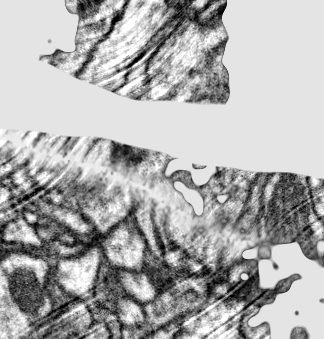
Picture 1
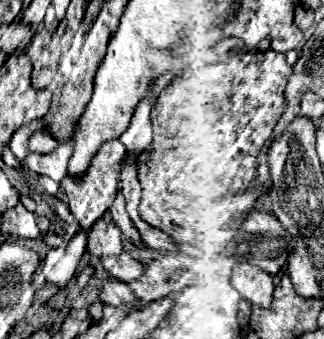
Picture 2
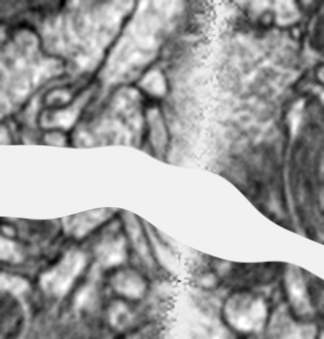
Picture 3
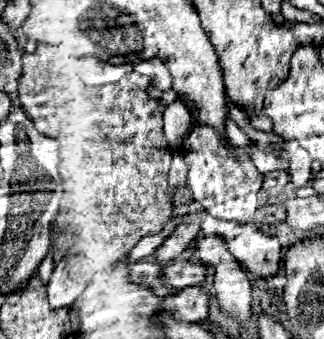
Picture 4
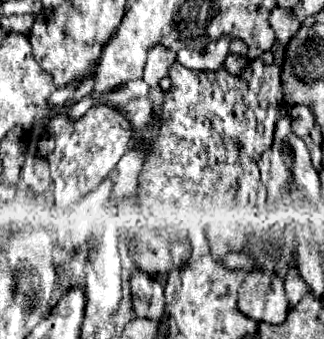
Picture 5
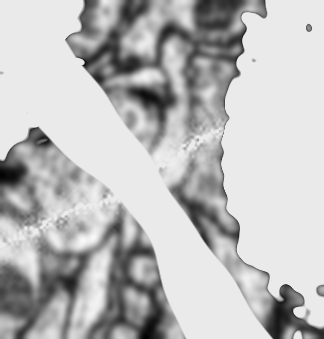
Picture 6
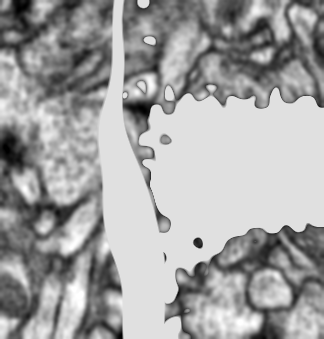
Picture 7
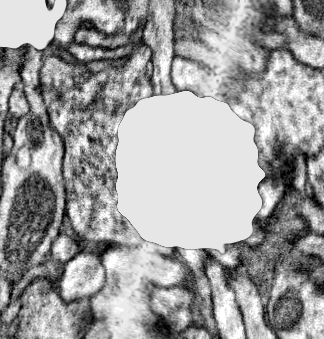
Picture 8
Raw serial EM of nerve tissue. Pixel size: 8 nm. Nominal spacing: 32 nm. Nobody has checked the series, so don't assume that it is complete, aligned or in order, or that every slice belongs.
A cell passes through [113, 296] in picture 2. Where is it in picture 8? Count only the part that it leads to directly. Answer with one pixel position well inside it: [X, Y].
[172, 307]

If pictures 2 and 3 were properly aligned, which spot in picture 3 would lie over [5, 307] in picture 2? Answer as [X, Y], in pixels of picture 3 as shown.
[5, 328]

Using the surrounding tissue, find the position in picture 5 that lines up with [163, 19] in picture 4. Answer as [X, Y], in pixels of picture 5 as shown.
[154, 11]

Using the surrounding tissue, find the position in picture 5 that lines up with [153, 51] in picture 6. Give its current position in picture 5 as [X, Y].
[137, 60]

